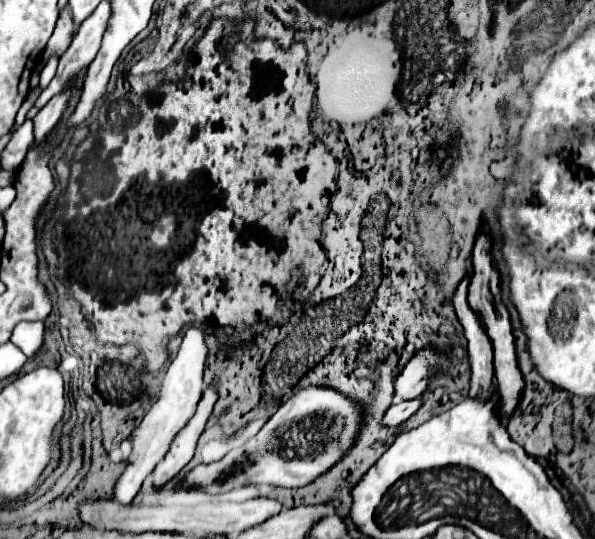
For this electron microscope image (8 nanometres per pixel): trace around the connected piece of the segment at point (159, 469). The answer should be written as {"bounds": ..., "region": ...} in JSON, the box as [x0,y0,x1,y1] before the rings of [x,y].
{"bounds":[153,387,217,489],"region":[[[215,387],[205,389],[203,397],[201,397],[201,401],[197,405],[195,415],[191,417],[191,421],[187,421],[185,429],[181,429],[175,435],[175,441],[171,441],[171,449],[165,453],[163,461],[159,461],[159,465],[153,471],[155,489],[161,489],[163,485],[167,485],[191,461],[191,457],[195,453],[197,439],[201,437],[201,433],[203,433],[203,429],[205,429],[205,425],[207,425],[207,421],[211,417],[215,401],[217,401]]]}

